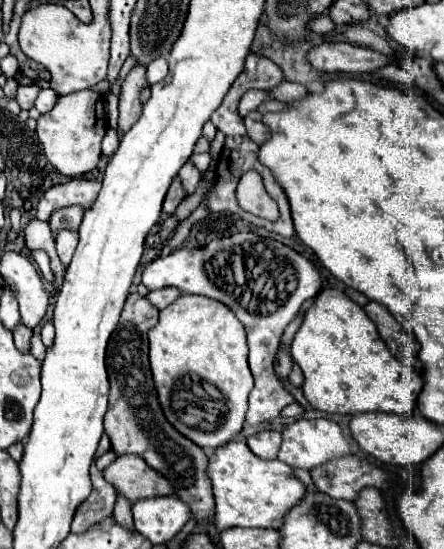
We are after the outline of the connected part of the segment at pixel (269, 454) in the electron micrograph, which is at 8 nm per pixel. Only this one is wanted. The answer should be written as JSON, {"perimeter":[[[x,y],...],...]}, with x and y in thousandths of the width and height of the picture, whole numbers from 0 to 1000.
{"perimeter":[[[595,781],[581,785],[577,792],[554,800],[559,814],[568,818],[568,825],[577,825],[590,836],[622,836],[626,821],[631,821],[631,807],[635,807],[635,792],[617,781]]]}

